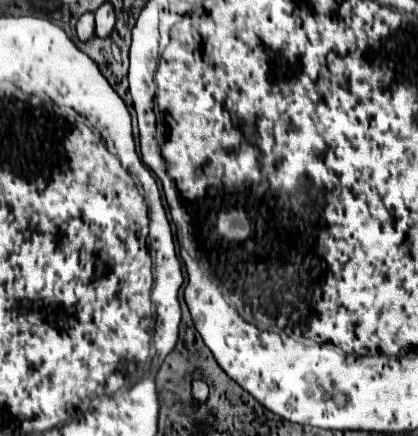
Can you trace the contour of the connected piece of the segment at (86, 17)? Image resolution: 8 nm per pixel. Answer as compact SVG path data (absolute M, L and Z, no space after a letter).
M85 12L79 22L77 22L77 36L79 40L89 40L93 36L93 28L95 28L95 14L93 12Z

